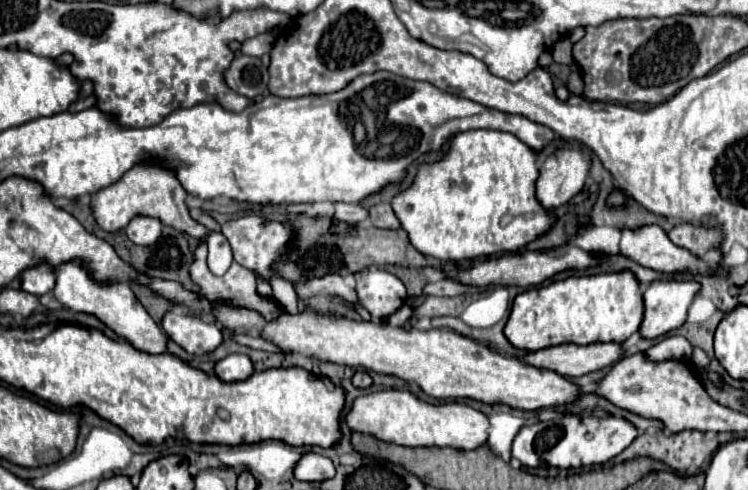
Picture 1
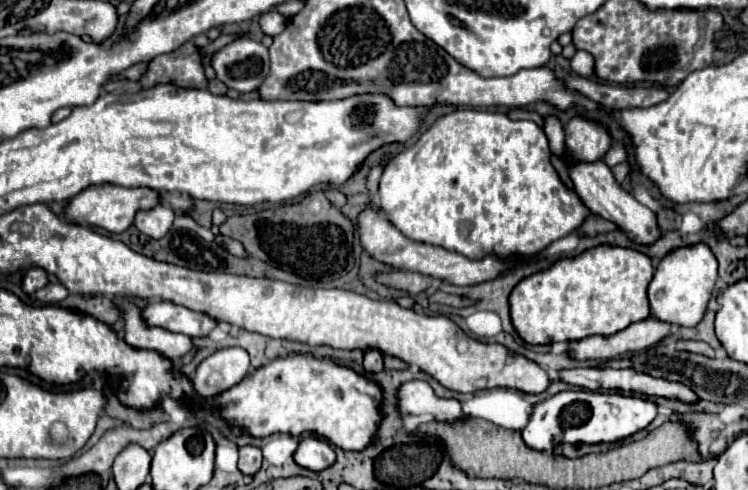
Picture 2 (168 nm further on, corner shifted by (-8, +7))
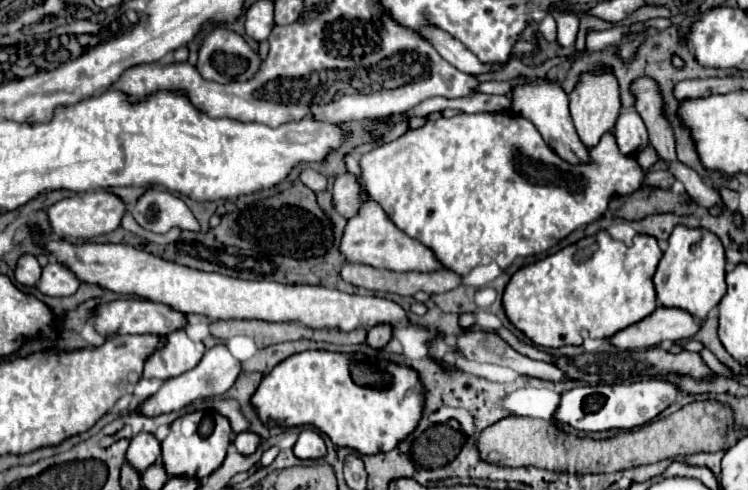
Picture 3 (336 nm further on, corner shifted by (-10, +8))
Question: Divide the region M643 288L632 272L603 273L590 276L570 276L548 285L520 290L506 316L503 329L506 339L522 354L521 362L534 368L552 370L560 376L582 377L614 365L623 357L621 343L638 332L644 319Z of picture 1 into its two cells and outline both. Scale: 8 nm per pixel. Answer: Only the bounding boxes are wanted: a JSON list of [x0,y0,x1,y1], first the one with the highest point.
[[503,272,644,353],[520,342,623,377]]

